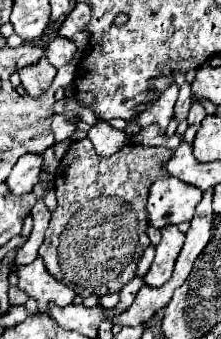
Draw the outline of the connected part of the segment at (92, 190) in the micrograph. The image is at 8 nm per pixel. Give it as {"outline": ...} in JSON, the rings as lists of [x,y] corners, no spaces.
{"outline":[[[90,139],[74,141],[62,157],[54,177],[56,207],[52,209],[50,227],[46,229],[44,241],[50,241],[50,237],[58,237],[58,233],[62,233],[62,225],[66,225],[70,217],[74,217],[74,209],[78,209],[78,205],[86,205],[86,201],[94,201],[94,197],[122,197],[126,205],[134,205],[134,217],[138,217],[138,233],[134,233],[134,241],[130,241],[130,245],[134,245],[134,249],[130,249],[130,265],[126,265],[126,269],[122,269],[118,277],[110,277],[110,285],[106,285],[110,293],[118,293],[126,283],[130,283],[136,277],[136,267],[144,253],[144,243],[146,247],[150,245],[150,239],[146,235],[146,197],[154,181],[170,175],[166,171],[166,161],[170,161],[172,155],[174,151],[168,147],[144,147],[140,143],[128,143],[118,153],[110,157],[100,157],[96,155]]]}

